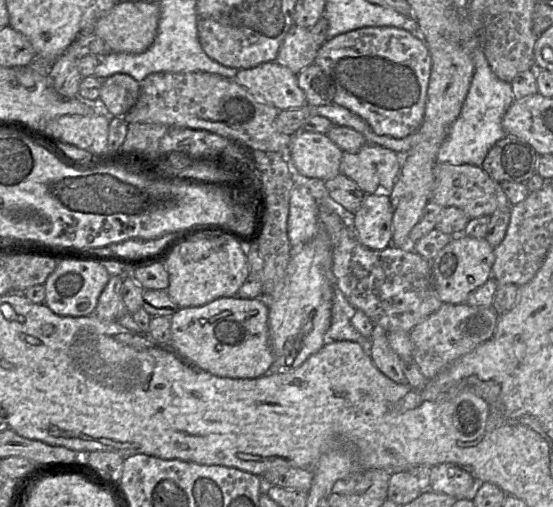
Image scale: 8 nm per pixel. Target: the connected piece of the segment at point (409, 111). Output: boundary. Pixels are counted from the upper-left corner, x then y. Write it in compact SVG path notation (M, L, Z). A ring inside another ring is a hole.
M363 27L327 39L318 50L315 64L329 76L335 87L333 103L364 119L377 135L402 139L414 133L424 117L431 57L425 41L395 27Z

